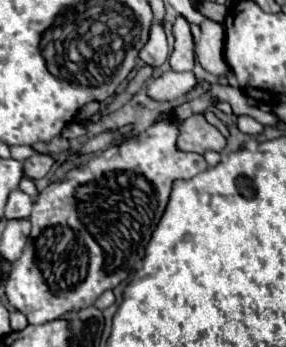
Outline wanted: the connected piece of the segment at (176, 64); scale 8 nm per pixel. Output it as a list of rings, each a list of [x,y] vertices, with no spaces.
[[[178,16],[174,26],[172,26],[172,34],[174,34],[174,50],[168,58],[170,68],[174,72],[188,72],[194,68],[194,40],[188,28],[186,18]]]

